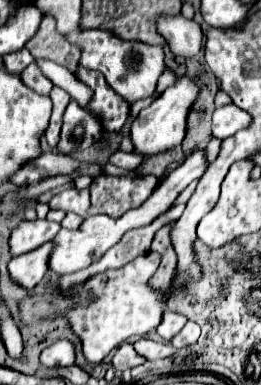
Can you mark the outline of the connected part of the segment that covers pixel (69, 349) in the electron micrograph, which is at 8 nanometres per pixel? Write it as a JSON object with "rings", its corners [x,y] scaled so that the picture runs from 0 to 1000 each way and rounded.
{"rings":[[[222,883],[153,919],[153,940],[169,956],[268,951],[284,945],[284,930],[291,930],[291,899],[276,883]]]}

